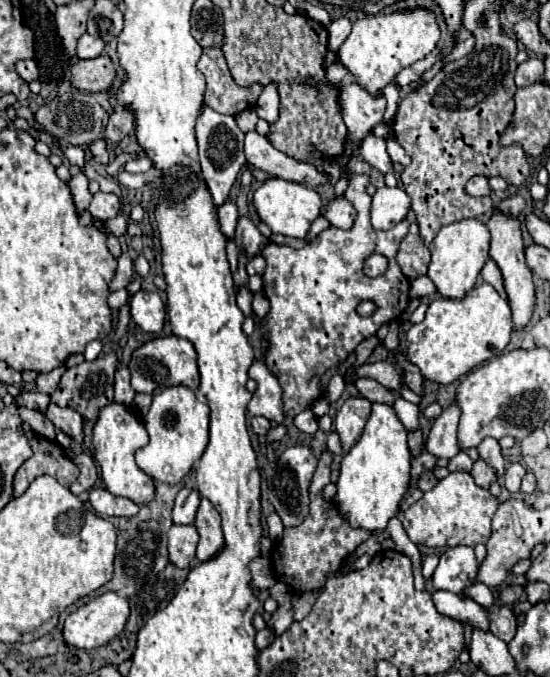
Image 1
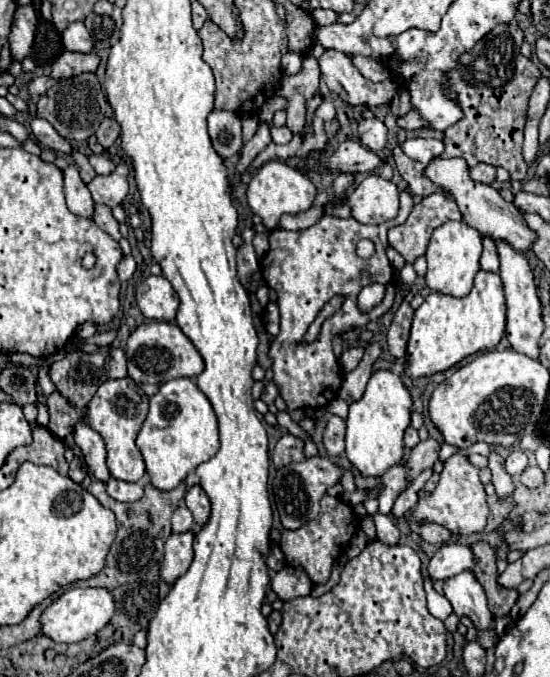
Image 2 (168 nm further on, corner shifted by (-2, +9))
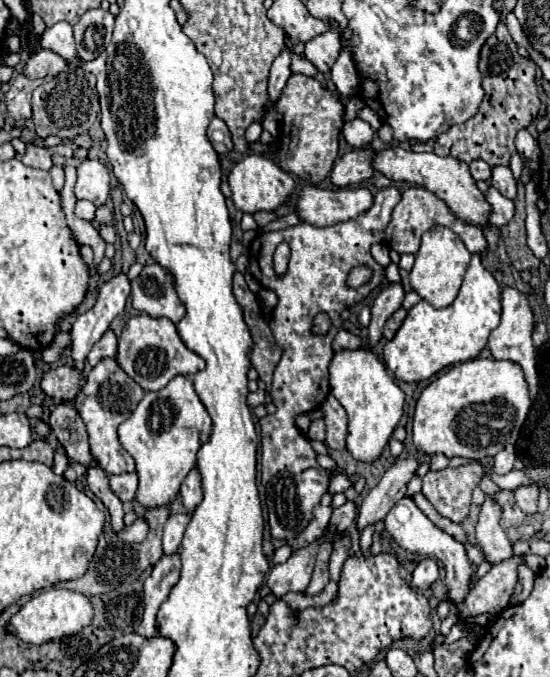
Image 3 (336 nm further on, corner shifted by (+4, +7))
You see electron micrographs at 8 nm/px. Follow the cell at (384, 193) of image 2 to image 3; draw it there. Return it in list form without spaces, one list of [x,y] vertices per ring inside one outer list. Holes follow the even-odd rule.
[[[306,185],[296,197],[296,213],[300,221],[326,227],[354,219],[372,207],[372,193],[366,187],[356,189],[320,189]]]

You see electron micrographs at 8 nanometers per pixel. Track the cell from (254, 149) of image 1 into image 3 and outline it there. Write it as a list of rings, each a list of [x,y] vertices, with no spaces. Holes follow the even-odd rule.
[[[390,147],[386,151],[380,151],[380,155],[374,159],[374,167],[386,175],[392,181],[408,181],[420,187],[426,187],[440,199],[448,203],[448,207],[464,221],[484,227],[488,225],[488,213],[490,207],[484,201],[484,195],[476,189],[476,181],[472,179],[468,165],[464,161],[452,159],[452,157],[438,157],[436,153],[414,153],[406,151],[402,147]]]

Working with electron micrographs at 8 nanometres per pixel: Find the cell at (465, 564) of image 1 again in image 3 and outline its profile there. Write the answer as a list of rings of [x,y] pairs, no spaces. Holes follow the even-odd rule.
[[[422,559],[412,573],[412,587],[424,591],[438,579],[438,565],[434,559]]]

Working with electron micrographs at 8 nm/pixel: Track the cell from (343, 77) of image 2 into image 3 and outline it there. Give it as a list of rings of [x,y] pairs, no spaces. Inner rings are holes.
[[[337,23],[331,24],[331,30],[324,35],[316,35],[316,39],[310,39],[304,45],[304,55],[316,65],[320,73],[328,73],[332,69],[334,61],[340,55],[340,38]]]

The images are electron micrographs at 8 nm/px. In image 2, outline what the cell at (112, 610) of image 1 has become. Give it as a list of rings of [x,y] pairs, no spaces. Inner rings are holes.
[[[70,589],[42,613],[42,633],[56,643],[78,643],[104,629],[110,617],[114,617],[114,597],[108,589]]]

